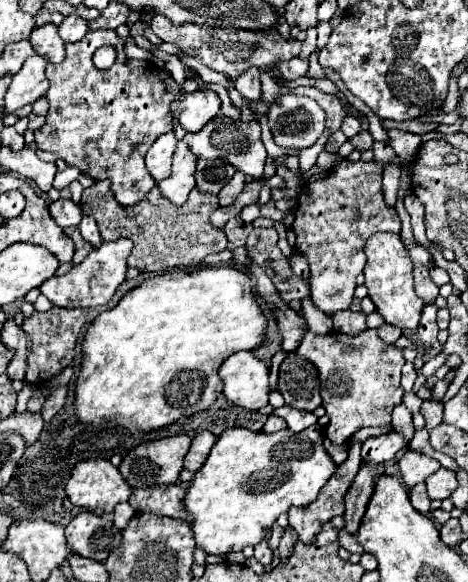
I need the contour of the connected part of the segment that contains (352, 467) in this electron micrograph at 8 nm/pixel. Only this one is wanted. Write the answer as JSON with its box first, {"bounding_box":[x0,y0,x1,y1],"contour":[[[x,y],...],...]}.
{"bounding_box":[289,442,361,544],"contour":[[[353,442],[349,448],[347,462],[343,462],[337,468],[337,472],[329,478],[315,504],[311,504],[307,510],[295,510],[295,508],[289,510],[289,526],[299,534],[299,540],[303,544],[313,544],[323,524],[329,522],[333,516],[345,512],[343,496],[351,486],[355,474],[359,472],[359,458],[361,458],[361,442]]]}

